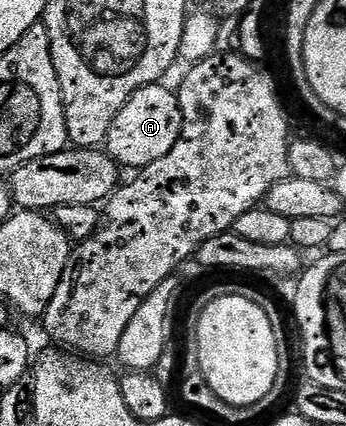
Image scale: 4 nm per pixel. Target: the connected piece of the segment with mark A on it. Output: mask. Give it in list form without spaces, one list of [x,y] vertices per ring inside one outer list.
[[[157,82],[135,90],[132,99],[121,108],[119,115],[112,121],[105,149],[120,166],[145,168],[167,155],[178,142],[182,133],[182,109],[179,107],[176,92],[164,85]]]

